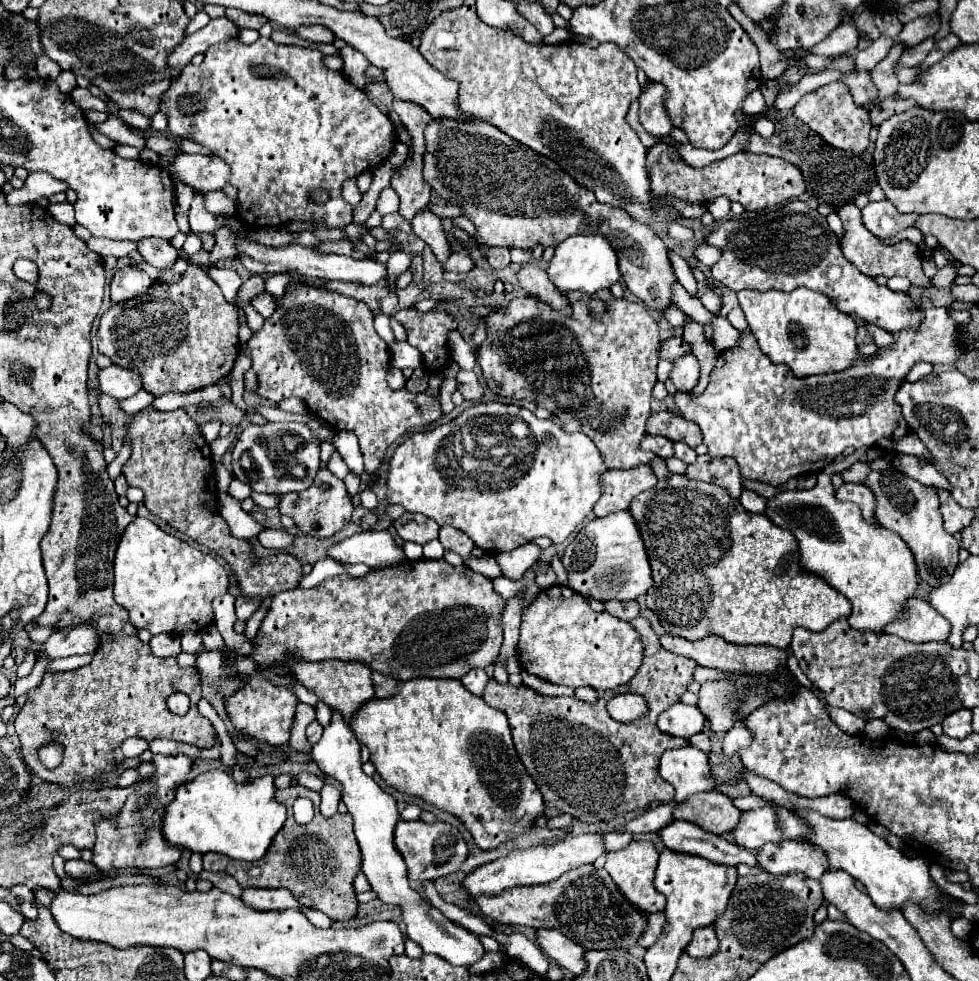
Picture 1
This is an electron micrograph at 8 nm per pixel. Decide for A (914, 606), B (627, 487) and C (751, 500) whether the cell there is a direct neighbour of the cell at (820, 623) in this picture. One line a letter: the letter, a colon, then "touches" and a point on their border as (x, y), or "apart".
A: apart
B: touches (648, 489)
C: touches (749, 511)

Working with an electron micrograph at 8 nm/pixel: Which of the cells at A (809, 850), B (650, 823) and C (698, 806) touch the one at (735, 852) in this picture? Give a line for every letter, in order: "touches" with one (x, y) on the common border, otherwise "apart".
A: touches (758, 858)
B: touches (666, 826)
C: touches (699, 826)

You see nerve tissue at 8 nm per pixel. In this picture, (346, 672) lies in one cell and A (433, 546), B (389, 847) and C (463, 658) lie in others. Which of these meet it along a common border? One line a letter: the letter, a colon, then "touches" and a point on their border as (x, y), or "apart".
A: apart
B: touches (341, 715)
C: touches (327, 659)

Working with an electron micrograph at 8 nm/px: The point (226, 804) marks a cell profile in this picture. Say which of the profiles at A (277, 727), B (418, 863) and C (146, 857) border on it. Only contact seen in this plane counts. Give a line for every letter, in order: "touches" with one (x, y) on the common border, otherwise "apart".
A: apart
B: apart
C: touches (164, 814)

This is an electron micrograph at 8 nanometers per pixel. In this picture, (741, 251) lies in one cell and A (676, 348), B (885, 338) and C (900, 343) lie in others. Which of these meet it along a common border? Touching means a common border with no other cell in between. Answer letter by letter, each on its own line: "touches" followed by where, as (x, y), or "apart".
A: apart
B: touches (882, 328)
C: touches (913, 330)

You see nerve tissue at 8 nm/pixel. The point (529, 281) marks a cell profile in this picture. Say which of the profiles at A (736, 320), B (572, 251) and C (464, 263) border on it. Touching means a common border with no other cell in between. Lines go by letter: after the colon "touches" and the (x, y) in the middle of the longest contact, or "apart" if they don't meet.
A: apart
B: touches (554, 285)
C: apart

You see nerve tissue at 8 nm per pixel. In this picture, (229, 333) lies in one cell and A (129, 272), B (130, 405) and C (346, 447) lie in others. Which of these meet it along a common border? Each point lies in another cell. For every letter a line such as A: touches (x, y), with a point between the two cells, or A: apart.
A: touches (135, 296)
B: touches (149, 392)
C: apart

